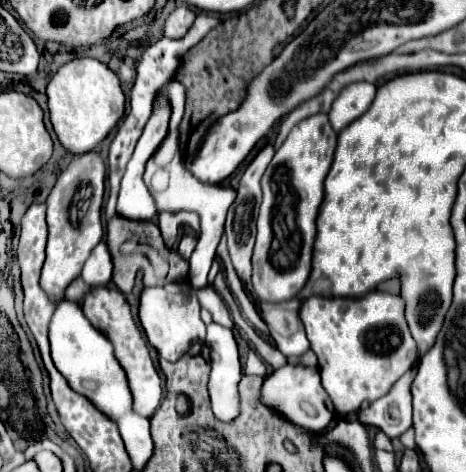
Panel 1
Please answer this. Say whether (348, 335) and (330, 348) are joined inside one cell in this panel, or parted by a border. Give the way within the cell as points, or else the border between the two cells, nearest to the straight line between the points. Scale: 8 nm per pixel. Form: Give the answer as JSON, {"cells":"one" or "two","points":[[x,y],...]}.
{"cells":"one","points":[[339,346]]}

